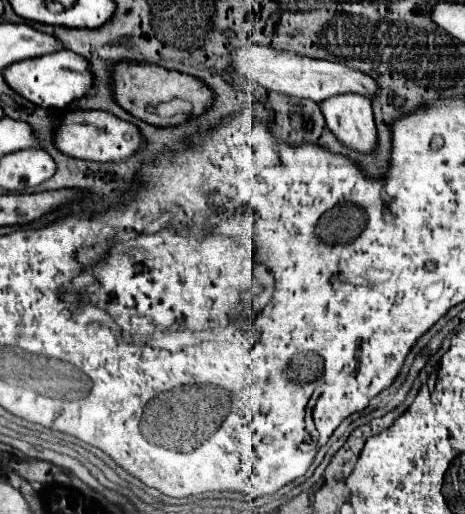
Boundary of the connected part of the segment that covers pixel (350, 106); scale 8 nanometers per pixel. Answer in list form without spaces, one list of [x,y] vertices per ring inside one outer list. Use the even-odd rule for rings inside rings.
[[[338,95],[320,103],[330,131],[352,151],[372,155],[378,145],[378,131],[372,101],[364,95]]]

